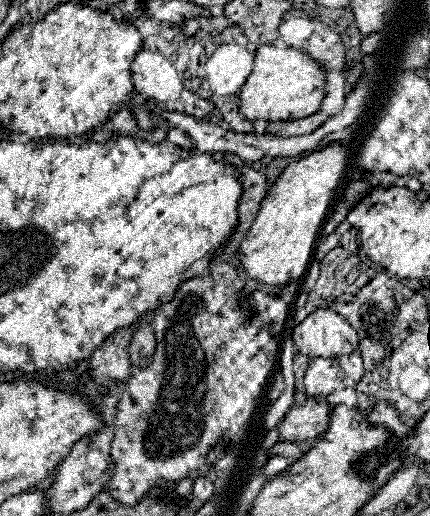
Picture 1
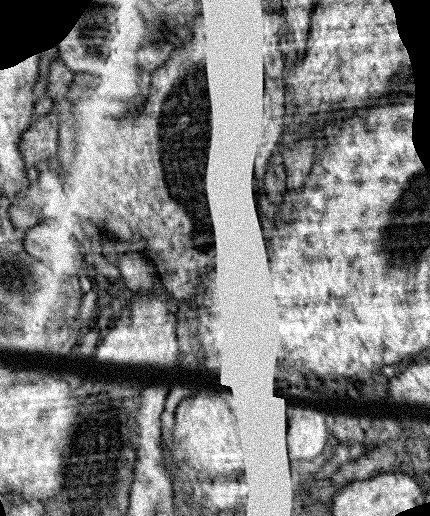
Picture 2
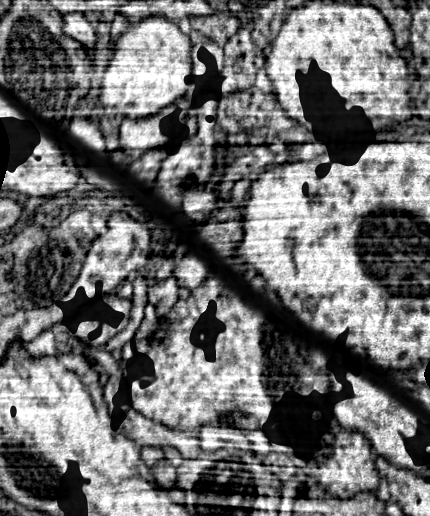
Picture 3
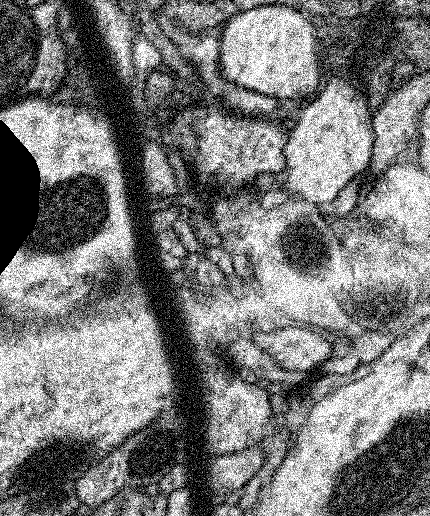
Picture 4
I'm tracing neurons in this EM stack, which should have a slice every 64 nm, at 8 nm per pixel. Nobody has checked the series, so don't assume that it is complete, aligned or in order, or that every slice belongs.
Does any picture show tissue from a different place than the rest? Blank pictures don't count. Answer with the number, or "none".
none

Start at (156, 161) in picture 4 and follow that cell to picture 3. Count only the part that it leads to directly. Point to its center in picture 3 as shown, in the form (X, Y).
(196, 204)

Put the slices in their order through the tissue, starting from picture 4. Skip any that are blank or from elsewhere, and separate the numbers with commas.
4, 3, 2, 1

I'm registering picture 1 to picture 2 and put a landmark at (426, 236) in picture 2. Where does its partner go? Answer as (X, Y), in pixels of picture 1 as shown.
(16, 236)

